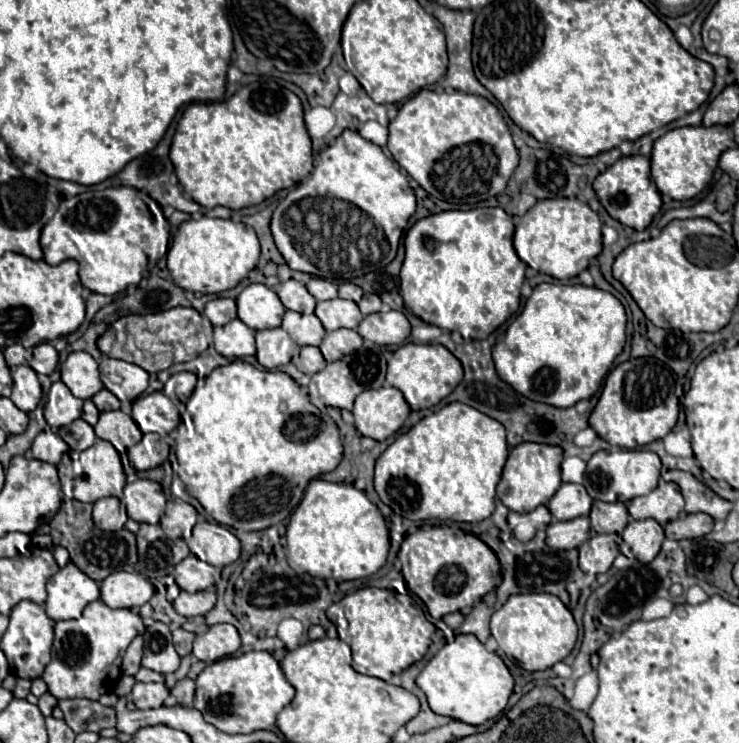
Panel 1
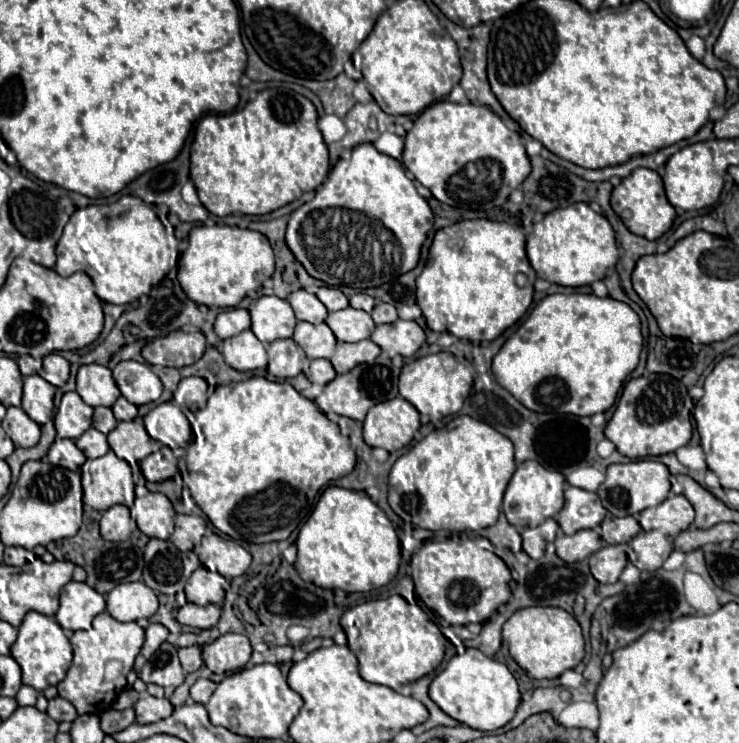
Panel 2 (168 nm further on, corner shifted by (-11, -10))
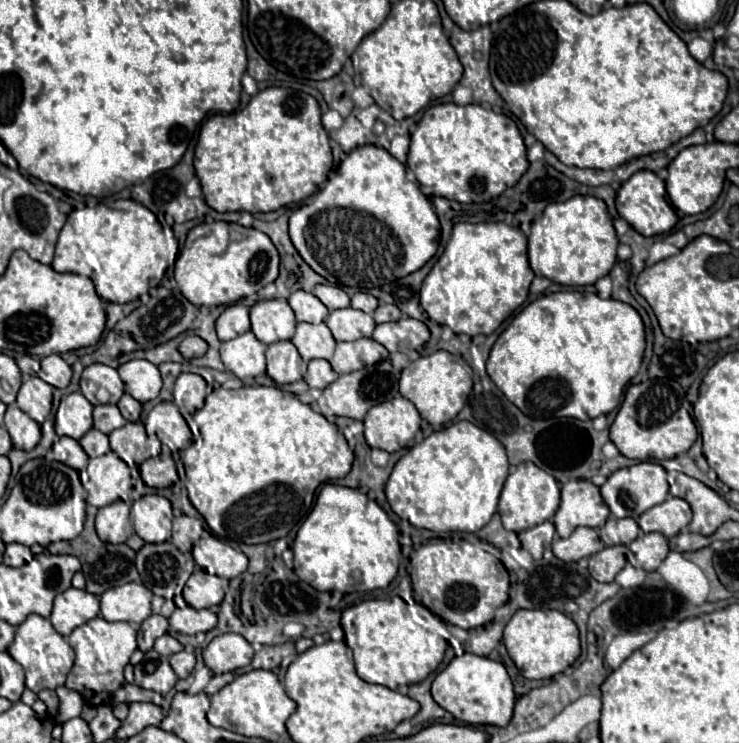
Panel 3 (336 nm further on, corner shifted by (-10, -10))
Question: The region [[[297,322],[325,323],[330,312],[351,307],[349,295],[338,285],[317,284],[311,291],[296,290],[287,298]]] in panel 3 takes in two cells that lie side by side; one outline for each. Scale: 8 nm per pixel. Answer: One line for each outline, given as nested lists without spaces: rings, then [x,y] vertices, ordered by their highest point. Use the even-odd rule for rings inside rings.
[[[317,284],[311,294],[314,294],[330,312],[351,307],[349,295],[338,285]]]
[[[296,290],[287,298],[290,308],[294,311],[297,322],[309,324],[325,323],[330,311],[311,291]]]

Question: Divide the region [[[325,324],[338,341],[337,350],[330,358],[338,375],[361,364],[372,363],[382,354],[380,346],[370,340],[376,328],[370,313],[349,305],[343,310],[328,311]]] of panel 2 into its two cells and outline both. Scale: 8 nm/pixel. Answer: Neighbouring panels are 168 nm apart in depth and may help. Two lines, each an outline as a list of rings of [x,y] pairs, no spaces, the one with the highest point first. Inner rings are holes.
[[[351,305],[343,310],[328,311],[325,324],[331,328],[338,342],[348,343],[370,339],[376,328],[370,313]]]
[[[365,339],[360,342],[338,342],[337,350],[330,358],[331,365],[337,374],[349,372],[351,368],[356,368],[361,364],[369,364],[382,354],[380,346],[373,340]]]

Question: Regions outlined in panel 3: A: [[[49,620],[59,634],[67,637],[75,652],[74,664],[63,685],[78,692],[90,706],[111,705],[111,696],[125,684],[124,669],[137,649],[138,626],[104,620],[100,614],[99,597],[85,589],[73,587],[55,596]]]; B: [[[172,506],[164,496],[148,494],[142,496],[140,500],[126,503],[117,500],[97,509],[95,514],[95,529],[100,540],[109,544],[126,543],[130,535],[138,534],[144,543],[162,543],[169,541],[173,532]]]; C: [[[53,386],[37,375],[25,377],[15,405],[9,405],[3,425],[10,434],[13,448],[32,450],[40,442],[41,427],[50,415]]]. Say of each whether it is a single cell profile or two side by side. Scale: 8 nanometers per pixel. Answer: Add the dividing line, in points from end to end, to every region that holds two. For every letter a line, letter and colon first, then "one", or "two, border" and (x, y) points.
A: two, border (100, 614), (78, 625), (67, 637)
B: two, border (130, 503), (129, 515), (135, 533)
C: two, border (15, 405), (27, 414), (39, 425)

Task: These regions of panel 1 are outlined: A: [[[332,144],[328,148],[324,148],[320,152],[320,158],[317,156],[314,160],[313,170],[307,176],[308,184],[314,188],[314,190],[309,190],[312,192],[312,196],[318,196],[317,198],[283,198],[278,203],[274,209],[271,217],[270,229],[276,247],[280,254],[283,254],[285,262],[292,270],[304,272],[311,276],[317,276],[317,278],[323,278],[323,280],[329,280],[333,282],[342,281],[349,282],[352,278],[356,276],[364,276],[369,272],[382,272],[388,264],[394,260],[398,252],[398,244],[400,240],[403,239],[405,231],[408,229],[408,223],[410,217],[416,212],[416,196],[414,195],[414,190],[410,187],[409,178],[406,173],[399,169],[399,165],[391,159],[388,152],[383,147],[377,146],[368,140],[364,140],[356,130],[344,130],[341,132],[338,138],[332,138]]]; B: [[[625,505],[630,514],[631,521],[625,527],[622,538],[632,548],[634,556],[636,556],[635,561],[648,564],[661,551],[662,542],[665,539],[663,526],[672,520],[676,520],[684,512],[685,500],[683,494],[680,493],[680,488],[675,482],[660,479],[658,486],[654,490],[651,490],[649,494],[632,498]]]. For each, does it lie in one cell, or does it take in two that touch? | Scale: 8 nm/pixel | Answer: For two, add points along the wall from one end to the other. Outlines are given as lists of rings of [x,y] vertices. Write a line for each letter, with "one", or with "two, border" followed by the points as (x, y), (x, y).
A: one
B: two, border (631, 519), (651, 518), (662, 527)

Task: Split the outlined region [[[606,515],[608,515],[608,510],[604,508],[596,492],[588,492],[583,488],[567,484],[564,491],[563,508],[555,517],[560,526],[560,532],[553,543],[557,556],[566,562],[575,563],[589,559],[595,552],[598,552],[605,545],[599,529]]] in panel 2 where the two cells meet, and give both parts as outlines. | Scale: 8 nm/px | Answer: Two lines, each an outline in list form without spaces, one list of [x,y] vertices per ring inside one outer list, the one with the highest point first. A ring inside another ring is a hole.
[[[567,484],[563,508],[555,519],[560,526],[560,532],[570,535],[585,529],[599,531],[606,515],[608,510],[604,508],[596,492]]]
[[[585,529],[570,535],[559,532],[553,545],[561,560],[575,563],[589,559],[605,543],[601,539],[599,531]]]

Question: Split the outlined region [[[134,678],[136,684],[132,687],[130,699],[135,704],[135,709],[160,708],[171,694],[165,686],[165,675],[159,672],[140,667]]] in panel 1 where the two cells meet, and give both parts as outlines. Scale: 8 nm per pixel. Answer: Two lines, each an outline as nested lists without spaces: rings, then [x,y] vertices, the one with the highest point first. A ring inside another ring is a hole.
[[[140,667],[139,672],[134,676],[135,680],[138,682],[162,682],[165,683],[165,675],[159,674],[159,672],[154,672],[154,670],[149,670],[146,667]]]
[[[135,682],[132,687],[130,699],[135,704],[135,709],[160,708],[168,698],[170,689],[162,682]]]

